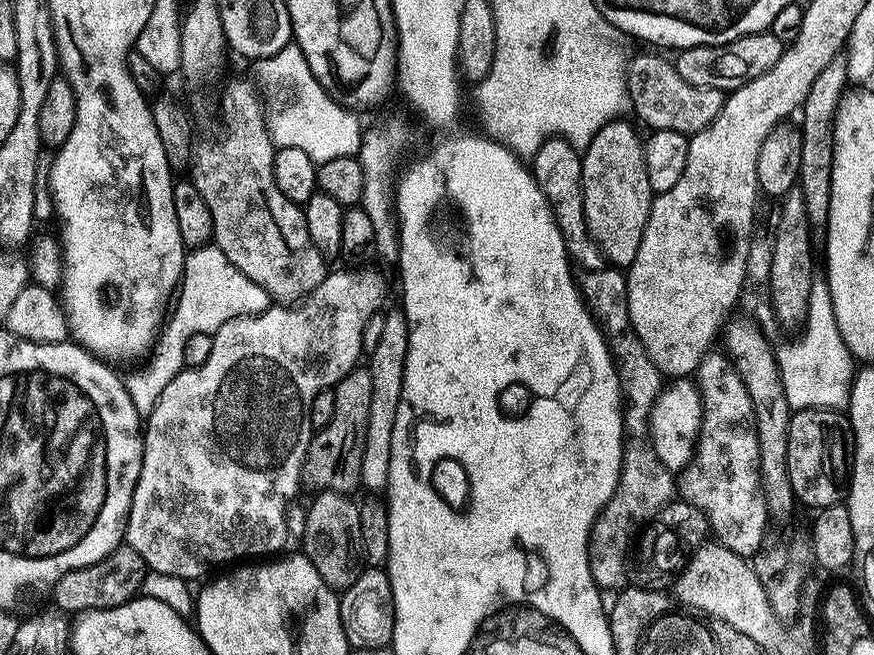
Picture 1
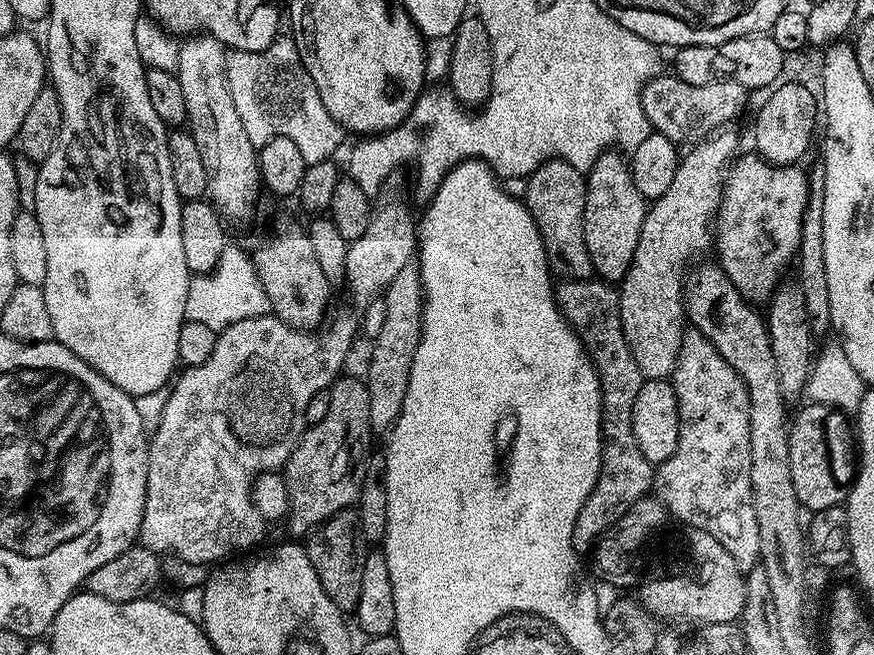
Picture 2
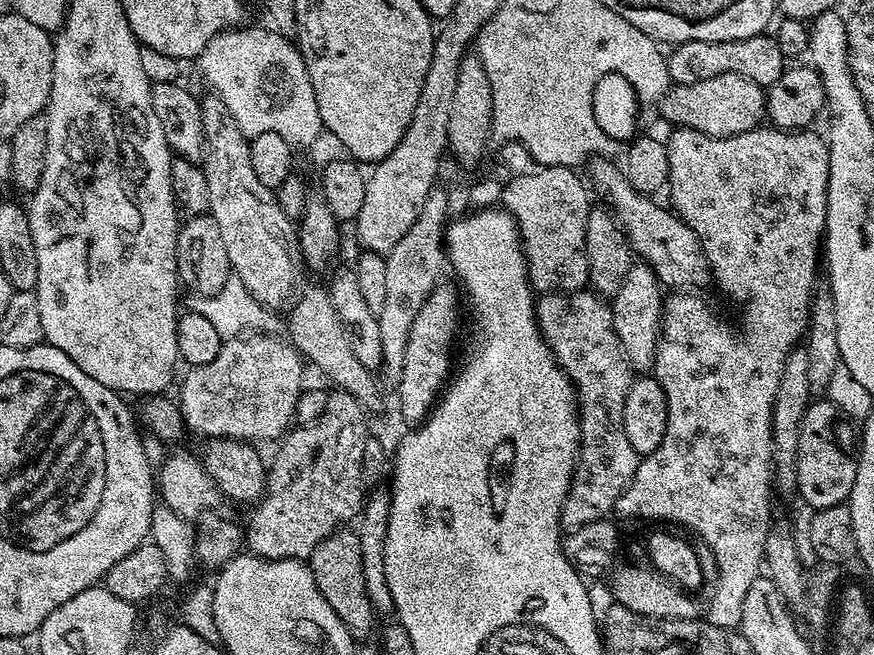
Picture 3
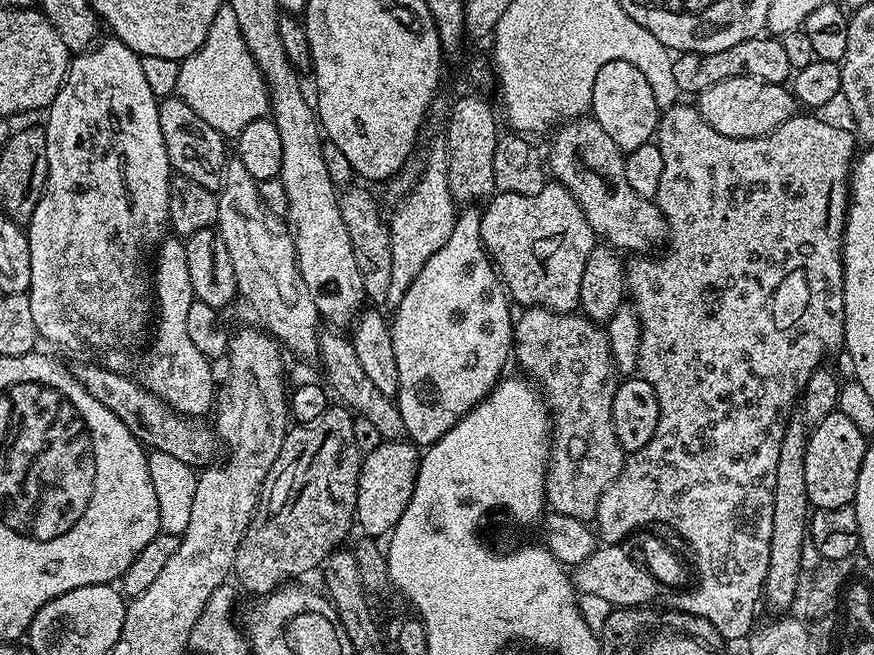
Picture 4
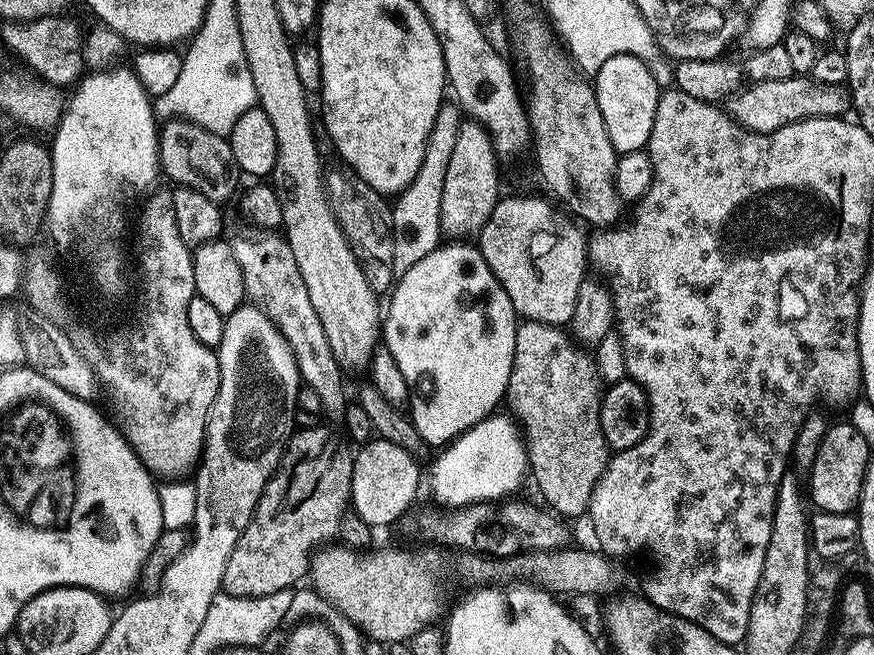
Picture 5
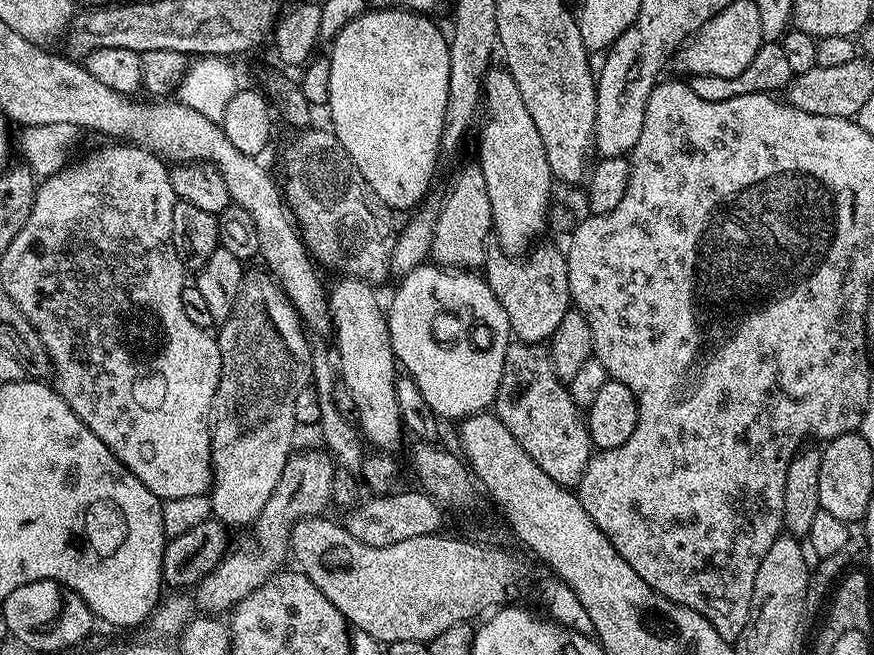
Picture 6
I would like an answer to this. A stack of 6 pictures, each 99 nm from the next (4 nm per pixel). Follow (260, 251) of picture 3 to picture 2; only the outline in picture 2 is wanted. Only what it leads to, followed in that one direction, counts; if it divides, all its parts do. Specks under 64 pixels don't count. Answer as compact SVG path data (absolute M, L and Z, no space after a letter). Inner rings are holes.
M192 34L180 45L178 54L178 70L176 77L180 80L182 94L186 98L186 124L190 129L194 142L198 142L198 150L202 154L202 162L206 166L208 179L207 199L216 207L221 217L232 220L248 220L256 212L256 203L260 200L262 181L260 178L260 162L258 150L251 144L242 121L238 118L234 98L231 97L228 81L227 62L229 53L218 38L207 34Z

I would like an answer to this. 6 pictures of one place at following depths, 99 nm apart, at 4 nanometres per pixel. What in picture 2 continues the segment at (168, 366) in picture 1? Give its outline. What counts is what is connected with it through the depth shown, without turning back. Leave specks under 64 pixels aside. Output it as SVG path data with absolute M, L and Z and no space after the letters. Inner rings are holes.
M225 247L215 270L193 275L188 281L187 319L202 322L215 330L229 328L234 322L242 322L246 318L269 315L271 311L270 298L266 298L266 290L262 290L251 255L240 248Z

